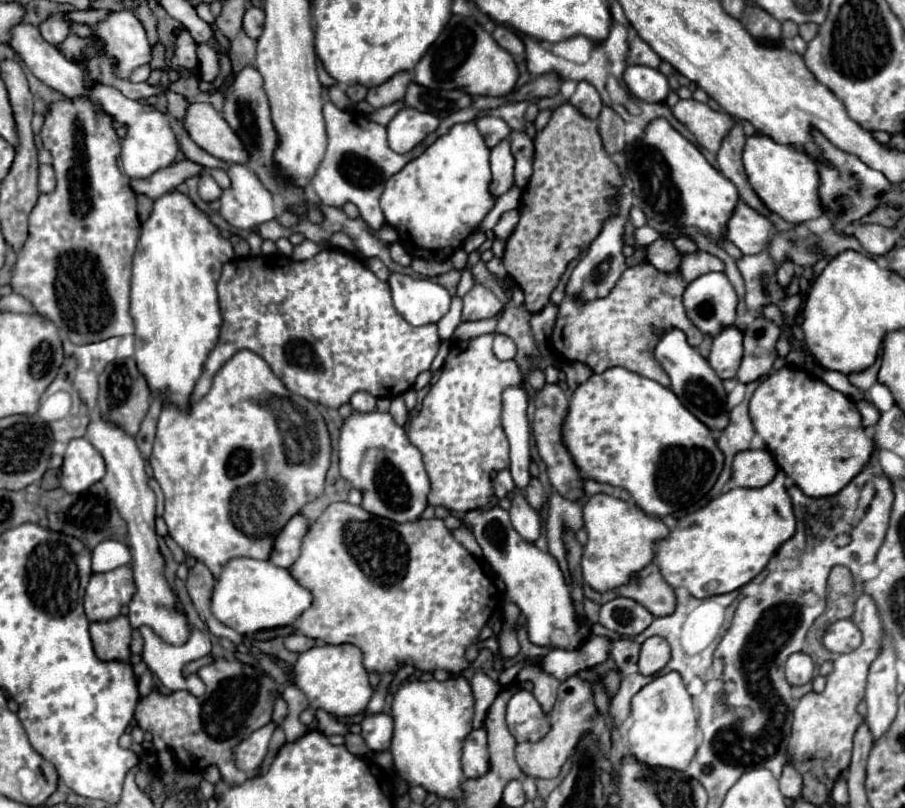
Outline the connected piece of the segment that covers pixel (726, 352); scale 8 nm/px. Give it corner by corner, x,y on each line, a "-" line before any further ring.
735,325
723,327
723,331
713,337
709,365
721,379
733,379
743,357
743,331

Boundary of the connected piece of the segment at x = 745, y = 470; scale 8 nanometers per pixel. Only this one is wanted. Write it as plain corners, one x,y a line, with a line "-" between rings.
747,449
735,455
731,479
737,487
761,487
767,485
777,473
777,463
769,451

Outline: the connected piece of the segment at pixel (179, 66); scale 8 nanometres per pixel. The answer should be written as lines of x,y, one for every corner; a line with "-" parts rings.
187,29
177,31
175,53
171,57
171,65
179,73
183,73
183,71
187,71
191,75
197,73
197,45

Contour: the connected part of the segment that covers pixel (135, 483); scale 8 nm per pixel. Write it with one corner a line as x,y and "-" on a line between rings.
95,421
87,427
87,439
91,445
103,455
107,473
103,477
103,485
107,489
109,499
115,503
123,521
127,523
127,545
133,561
129,563
133,571
135,595
127,603
127,617
131,627
147,625
151,627
163,641
171,645
183,645
189,637
189,623
185,613
177,609
179,597
173,593
171,585
165,579
165,557
159,551
157,533
155,533
155,493
149,487
149,477
145,473
145,461
135,445
135,439
125,431
109,425
105,421

